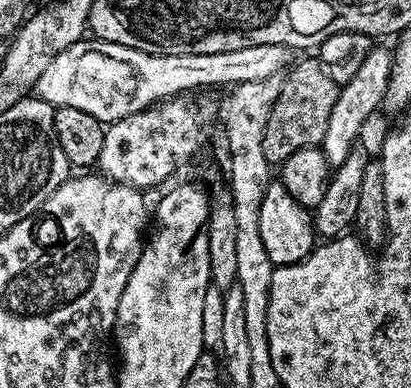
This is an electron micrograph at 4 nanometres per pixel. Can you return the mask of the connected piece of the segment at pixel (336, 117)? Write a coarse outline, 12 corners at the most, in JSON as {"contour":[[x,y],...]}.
{"contour":[[374,47],[340,86],[319,148],[330,167],[351,155],[382,108],[392,52]]}

